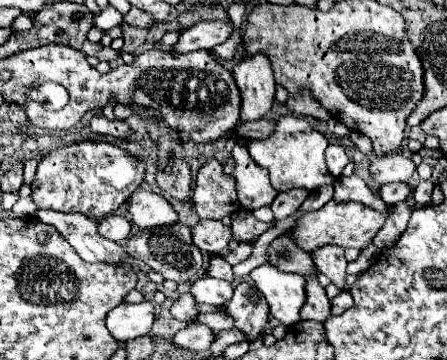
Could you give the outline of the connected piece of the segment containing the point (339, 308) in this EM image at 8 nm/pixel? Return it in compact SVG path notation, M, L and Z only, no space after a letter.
M342 291L342 293L336 295L330 303L332 303L330 313L332 313L332 315L342 315L344 311L348 311L348 309L352 307L352 295L350 295L348 291Z

